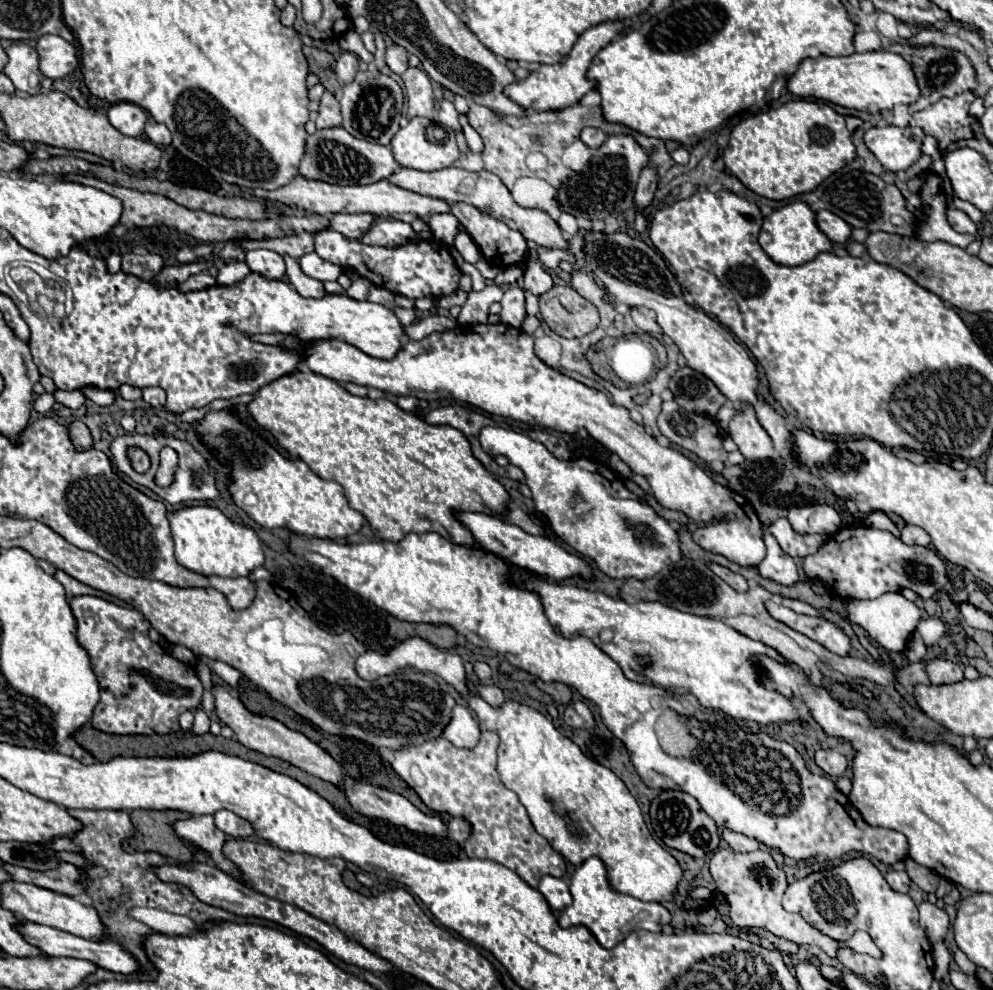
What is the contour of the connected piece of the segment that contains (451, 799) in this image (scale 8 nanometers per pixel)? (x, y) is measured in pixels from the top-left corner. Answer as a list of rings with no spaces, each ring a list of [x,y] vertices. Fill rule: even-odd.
[[[482,732],[478,746],[472,750],[456,748],[446,738],[430,740],[418,748],[402,748],[394,752],[392,768],[410,788],[416,790],[430,810],[460,816],[470,822],[472,834],[464,846],[468,858],[498,862],[514,870],[532,888],[536,888],[540,878],[546,874],[562,878],[566,872],[564,856],[534,830],[518,796],[500,782],[496,770],[496,748],[498,734],[494,732]]]

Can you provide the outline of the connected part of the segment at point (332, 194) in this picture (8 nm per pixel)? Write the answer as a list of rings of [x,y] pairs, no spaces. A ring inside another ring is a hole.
[[[294,176],[286,186],[278,190],[262,190],[256,188],[254,194],[264,200],[276,200],[294,208],[302,208],[310,214],[338,214],[338,212],[368,212],[378,218],[394,218],[402,222],[414,222],[418,218],[428,218],[430,214],[436,212],[450,212],[450,202],[440,200],[440,198],[430,198],[422,196],[410,190],[404,190],[400,186],[390,184],[388,180],[378,180],[374,184],[366,186],[336,186],[336,184],[322,184],[318,180],[302,180],[302,176]]]

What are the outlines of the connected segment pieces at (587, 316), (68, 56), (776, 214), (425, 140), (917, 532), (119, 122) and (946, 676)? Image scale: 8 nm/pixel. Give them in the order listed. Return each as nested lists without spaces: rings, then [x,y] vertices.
[[[556,286],[540,296],[540,314],[544,322],[564,338],[582,338],[600,324],[598,310],[592,302],[578,296],[570,286]]]
[[[56,34],[42,36],[36,44],[36,50],[40,56],[40,72],[52,80],[64,78],[78,66],[76,46]]]
[[[790,202],[786,206],[774,210],[768,218],[764,218],[764,224],[762,224],[762,230],[758,236],[758,244],[776,264],[782,264],[782,266],[806,264],[810,260],[814,260],[818,254],[828,252],[832,248],[832,242],[826,238],[826,234],[822,234],[818,230],[814,212],[804,202]]]
[[[412,118],[406,128],[400,128],[396,132],[396,136],[390,142],[390,148],[392,148],[392,154],[394,154],[394,158],[396,158],[396,162],[400,166],[416,168],[416,170],[448,168],[460,156],[454,132],[450,128],[446,128],[446,126],[442,126],[440,122],[430,120],[430,118]]]
[[[906,524],[902,528],[902,542],[906,542],[906,544],[918,544],[918,546],[928,546],[930,544],[930,536],[922,528]]]
[[[120,102],[114,104],[108,110],[108,118],[114,128],[118,128],[124,136],[140,136],[144,132],[146,124],[146,112],[144,108],[130,104],[130,102]]]
[[[934,658],[926,664],[926,670],[928,670],[928,676],[930,676],[930,682],[934,686],[940,686],[940,684],[954,684],[954,682],[960,682],[964,680],[964,672],[958,664],[950,662],[950,660],[940,660],[940,658]]]

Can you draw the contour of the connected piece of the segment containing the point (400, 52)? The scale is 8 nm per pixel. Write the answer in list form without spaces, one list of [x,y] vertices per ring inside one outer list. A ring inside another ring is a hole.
[[[394,44],[394,46],[390,46],[390,48],[386,50],[386,64],[390,66],[392,72],[402,74],[402,72],[406,72],[406,68],[408,68],[408,56],[410,56],[410,54],[408,54],[406,48]]]

